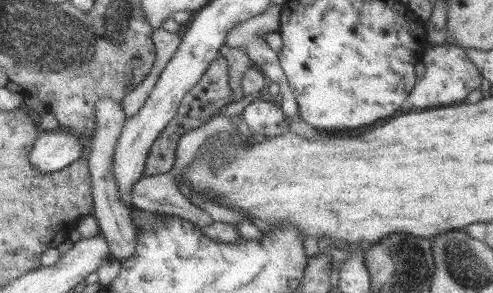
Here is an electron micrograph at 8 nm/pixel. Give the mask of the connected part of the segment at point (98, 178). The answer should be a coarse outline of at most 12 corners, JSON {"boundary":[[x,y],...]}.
{"boundary":[[95,103],[95,132],[85,155],[93,217],[110,256],[133,255],[130,206],[111,178],[125,120],[121,106]]}

